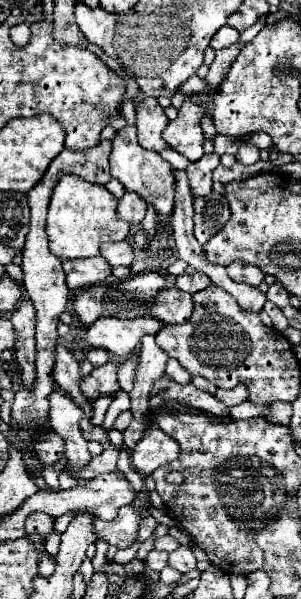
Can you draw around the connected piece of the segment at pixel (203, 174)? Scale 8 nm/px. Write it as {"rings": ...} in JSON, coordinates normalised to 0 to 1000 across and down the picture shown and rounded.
{"rings":[[[681,257],[668,267],[654,267],[615,280],[621,297],[628,297],[628,314],[648,331],[701,324],[701,287],[721,277],[728,277],[728,260]]]}

